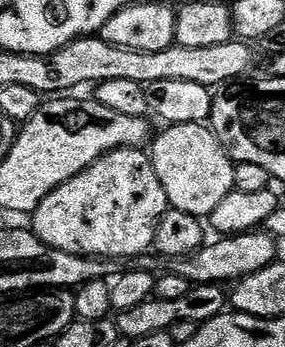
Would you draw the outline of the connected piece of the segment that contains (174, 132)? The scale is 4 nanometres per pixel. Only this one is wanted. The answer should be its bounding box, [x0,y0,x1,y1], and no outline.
[149,123,236,219]

